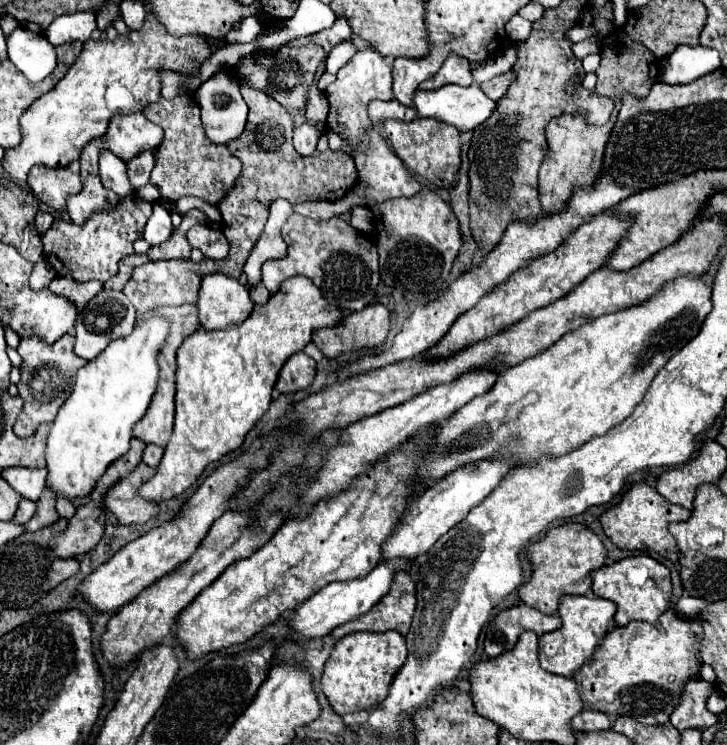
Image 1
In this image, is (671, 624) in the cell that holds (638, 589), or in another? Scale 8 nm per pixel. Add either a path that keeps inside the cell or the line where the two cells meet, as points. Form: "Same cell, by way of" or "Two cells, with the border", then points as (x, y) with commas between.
Two cells, with the border (612, 625), (627, 626), (630, 622), (642, 621), (649, 622), (658, 627), (659, 617), (670, 606)

